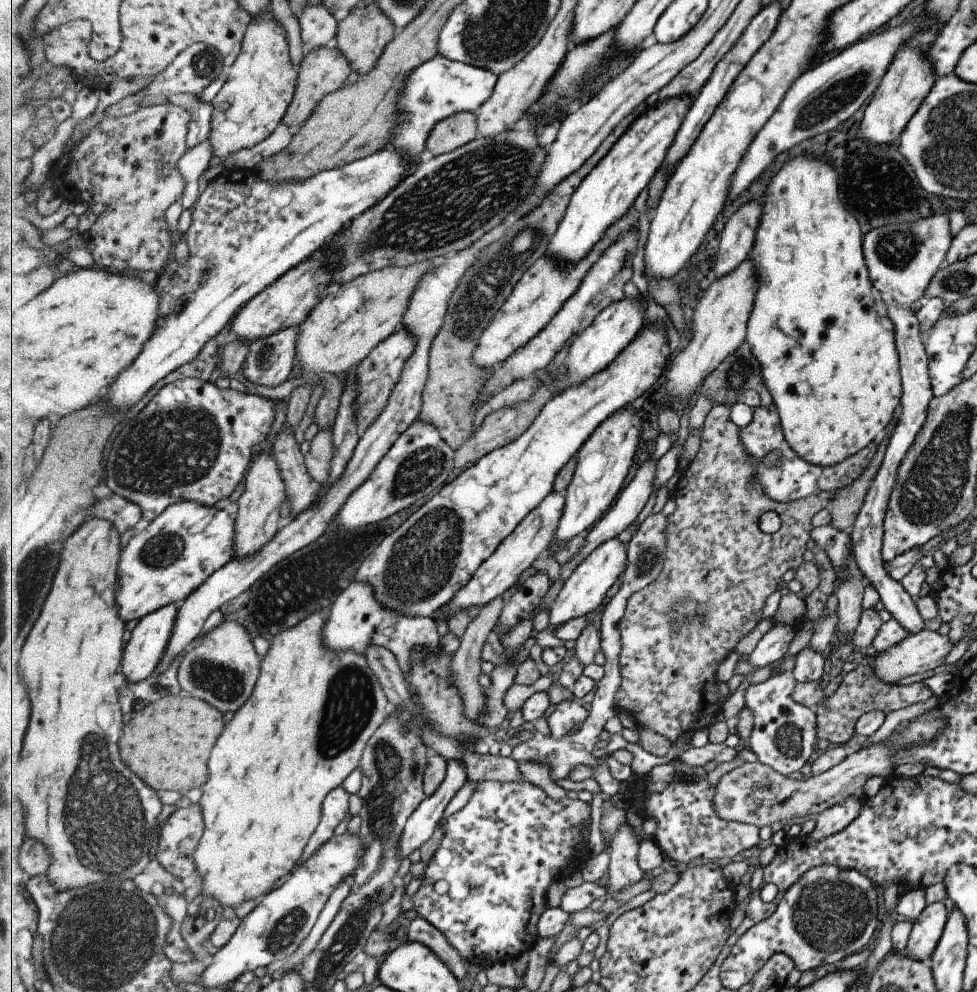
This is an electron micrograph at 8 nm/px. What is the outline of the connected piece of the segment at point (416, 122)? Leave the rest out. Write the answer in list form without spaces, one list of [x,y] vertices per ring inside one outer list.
[[[439,54],[414,70],[400,95],[400,116],[390,148],[401,153],[413,168],[426,159],[428,138],[437,124],[461,111],[478,113],[494,93],[500,75],[488,68],[454,61]]]

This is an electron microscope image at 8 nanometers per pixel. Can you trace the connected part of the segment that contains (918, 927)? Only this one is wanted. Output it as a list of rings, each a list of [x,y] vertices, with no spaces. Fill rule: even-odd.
[[[941,901],[931,903],[921,911],[912,922],[903,956],[912,961],[930,958],[946,923],[945,907]]]

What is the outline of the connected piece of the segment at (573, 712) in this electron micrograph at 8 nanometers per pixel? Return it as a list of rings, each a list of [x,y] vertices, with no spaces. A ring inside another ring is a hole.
[[[577,698],[561,701],[547,719],[551,738],[566,737],[577,722],[585,721],[589,715],[590,711],[585,710]]]

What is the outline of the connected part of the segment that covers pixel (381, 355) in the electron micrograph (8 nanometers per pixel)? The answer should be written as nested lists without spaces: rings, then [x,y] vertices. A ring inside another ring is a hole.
[[[401,327],[393,333],[391,337],[381,342],[376,349],[373,349],[372,352],[369,353],[369,356],[357,366],[357,370],[360,372],[360,376],[358,377],[358,391],[360,392],[360,395],[357,399],[357,414],[361,433],[367,430],[367,428],[381,416],[381,413],[384,412],[385,407],[388,405],[388,398],[392,396],[392,392],[395,390],[397,384],[399,384],[404,366],[415,352],[417,343],[418,338],[411,332],[411,330],[407,327]]]

